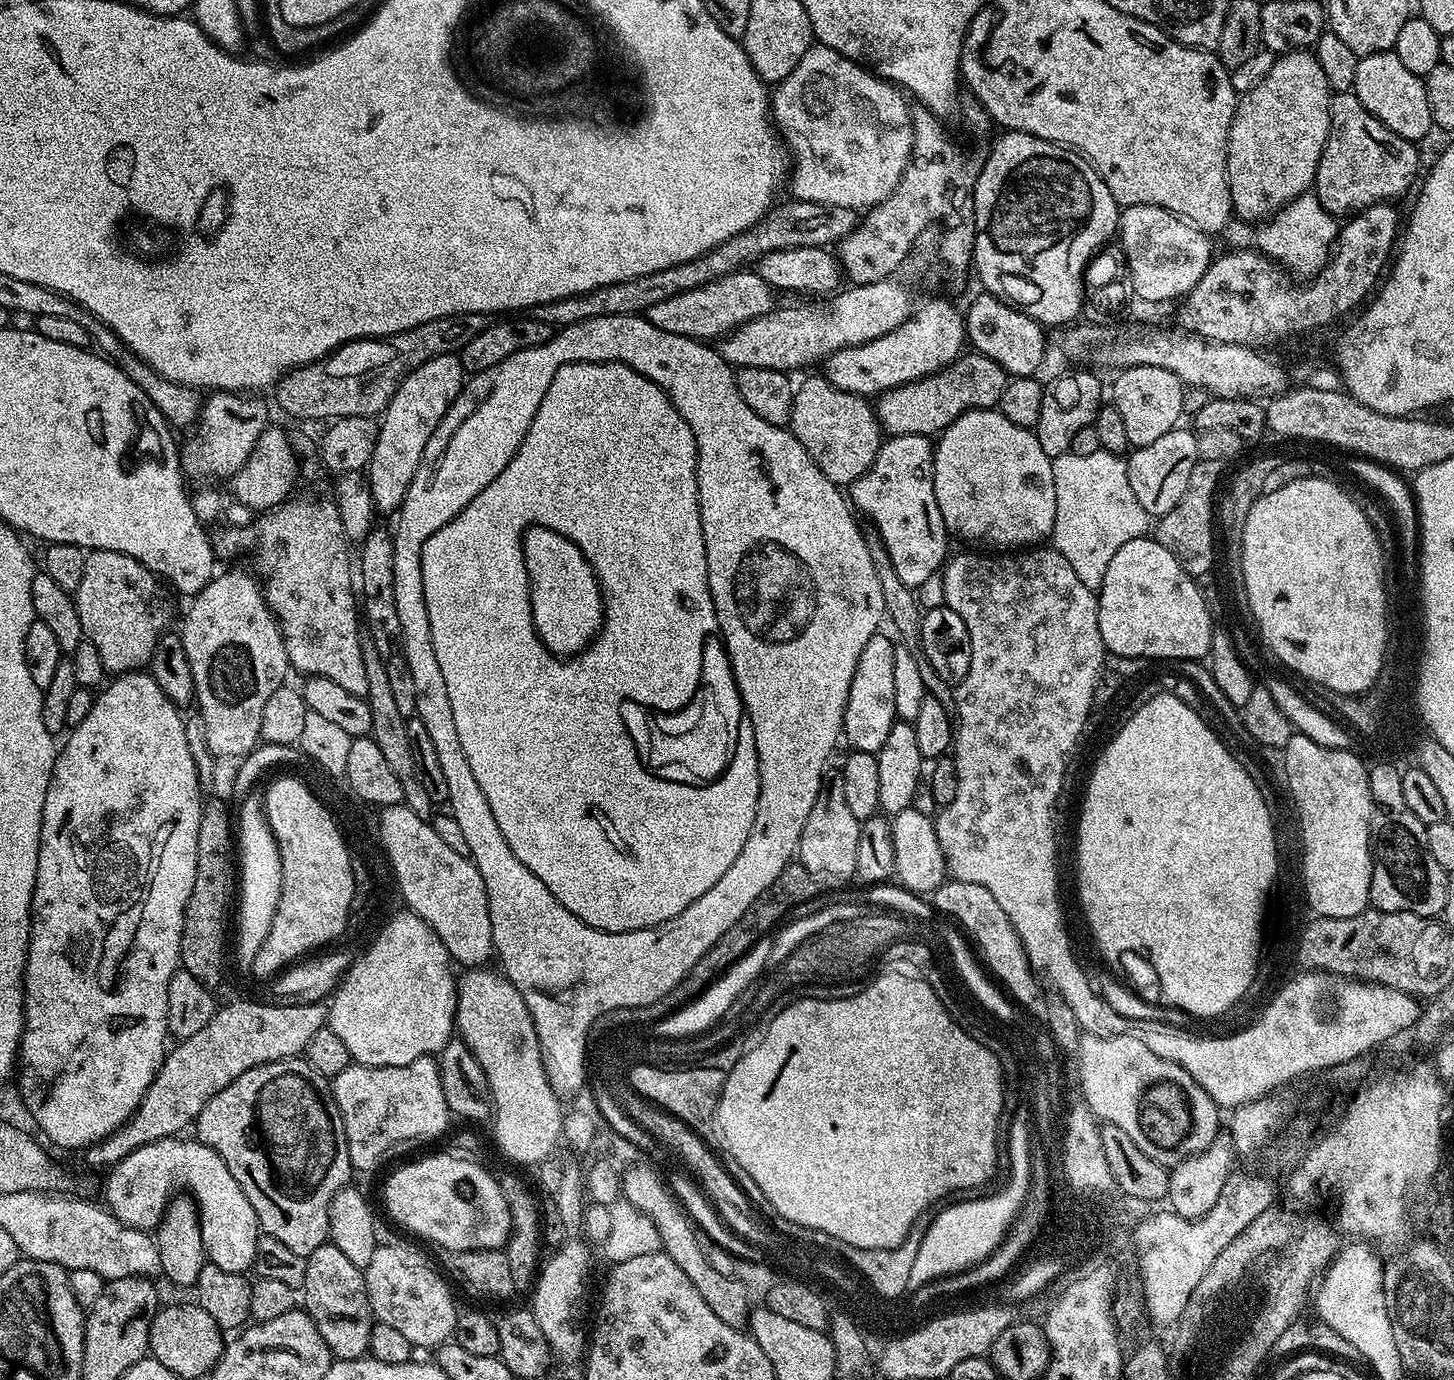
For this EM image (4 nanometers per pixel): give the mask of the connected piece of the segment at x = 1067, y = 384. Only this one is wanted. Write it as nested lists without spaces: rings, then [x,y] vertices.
[[[1072,370],[1056,376],[1044,384],[1042,394],[1042,414],[1038,414],[1038,422],[1034,429],[1042,450],[1050,457],[1064,456],[1072,451],[1074,434],[1078,430],[1089,427],[1100,413],[1100,380],[1092,370]]]

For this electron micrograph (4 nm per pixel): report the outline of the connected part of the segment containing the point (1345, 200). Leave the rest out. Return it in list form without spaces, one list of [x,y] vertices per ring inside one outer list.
[[[1355,91],[1335,93],[1330,134],[1318,162],[1314,195],[1320,199],[1320,205],[1333,214],[1396,202],[1399,196],[1411,190],[1412,183],[1414,188],[1421,175],[1420,152],[1416,148],[1419,147],[1413,141],[1394,134],[1394,130],[1374,118],[1374,114],[1362,106]]]

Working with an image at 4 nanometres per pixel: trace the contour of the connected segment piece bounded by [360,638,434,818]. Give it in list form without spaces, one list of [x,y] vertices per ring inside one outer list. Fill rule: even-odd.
[[[367,638],[361,639],[362,662],[366,662],[366,686],[368,687],[367,702],[370,706],[370,718],[372,719],[372,731],[370,733],[374,742],[382,749],[382,755],[394,774],[398,774],[398,782],[402,782],[403,803],[407,811],[414,816],[431,817],[434,805],[430,794],[418,782],[418,770],[414,770],[414,758],[410,755],[410,737],[407,736],[408,720],[398,711],[390,691],[390,681],[386,679],[386,670],[382,667],[382,658],[378,658],[378,650],[374,650],[374,642]]]

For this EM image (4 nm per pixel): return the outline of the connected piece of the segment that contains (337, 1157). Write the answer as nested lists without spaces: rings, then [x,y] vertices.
[[[303,1058],[254,1066],[202,1106],[195,1128],[200,1143],[218,1153],[234,1174],[234,1182],[242,1186],[242,1194],[250,1198],[263,1235],[278,1238],[294,1254],[305,1258],[318,1246],[329,1243],[330,1202],[334,1194],[349,1187],[348,1179],[354,1176],[342,1114],[332,1096],[329,1077],[318,1074]]]

